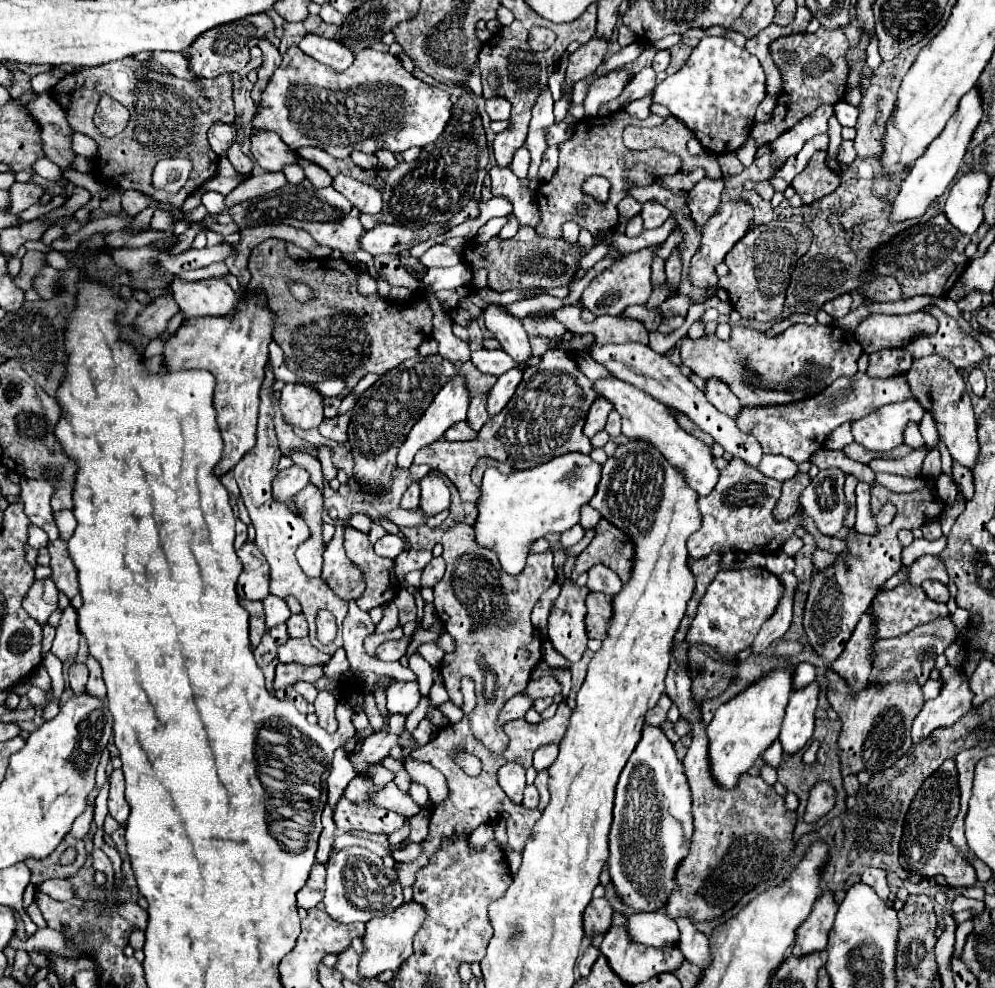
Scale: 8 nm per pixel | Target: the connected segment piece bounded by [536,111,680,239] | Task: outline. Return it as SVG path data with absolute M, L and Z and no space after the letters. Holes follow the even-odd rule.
M618 111L608 117L584 117L584 121L578 121L574 127L574 133L570 139L560 143L560 161L554 177L546 183L542 183L536 189L536 203L540 211L540 223L536 225L536 231L540 237L548 239L562 239L562 225L566 221L574 221L580 225L580 229L588 229L594 237L600 233L608 233L618 225L618 211L616 205L620 199L628 195L628 191L636 185L652 185L664 175L674 175L680 171L680 159L674 159L674 155L666 155L658 149L648 151L632 151L626 149L622 143L622 129L626 125L644 125L644 127L656 127L662 123L662 117L652 115L644 121L628 115L626 111ZM590 175L604 175L610 183L610 201L608 203L596 203L592 197L582 193L582 183ZM584 203L588 205L584 213L576 211L576 205Z

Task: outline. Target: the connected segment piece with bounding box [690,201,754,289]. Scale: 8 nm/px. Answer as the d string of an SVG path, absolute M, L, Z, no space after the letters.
M728 201L728 203L720 203L718 205L718 209L714 211L714 215L702 227L700 249L692 257L690 279L692 279L694 285L704 287L704 289L710 289L712 285L716 285L718 275L714 271L714 265L718 265L720 261L724 261L726 253L736 245L736 241L740 241L746 235L746 231L750 229L752 219L754 219L754 211L752 211L752 207L746 201Z

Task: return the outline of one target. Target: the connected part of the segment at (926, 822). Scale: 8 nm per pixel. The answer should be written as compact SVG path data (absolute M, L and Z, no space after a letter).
M946 759L918 789L916 797L904 819L904 835L900 841L900 865L908 873L918 873L922 877L942 875L952 887L972 887L976 885L976 871L966 861L966 855L950 843L950 827L960 811L960 785L956 761Z

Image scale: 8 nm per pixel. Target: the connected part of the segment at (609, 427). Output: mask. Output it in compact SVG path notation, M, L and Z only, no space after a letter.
M610 411L604 431L608 431L610 437L618 437L618 435L622 435L622 433L620 433L620 419L618 419L618 413L616 413L616 411Z

